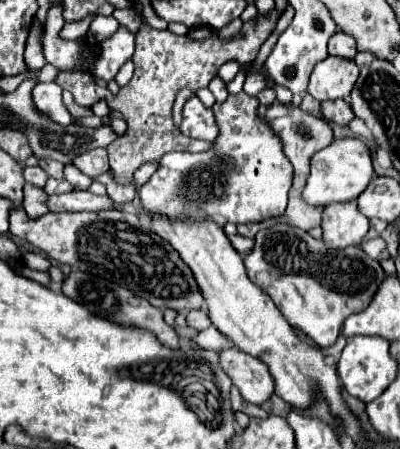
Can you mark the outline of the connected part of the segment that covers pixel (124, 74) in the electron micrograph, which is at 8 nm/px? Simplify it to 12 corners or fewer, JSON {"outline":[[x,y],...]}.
{"outline":[[132,60],[122,66],[114,80],[123,87],[131,80],[135,66]]}

